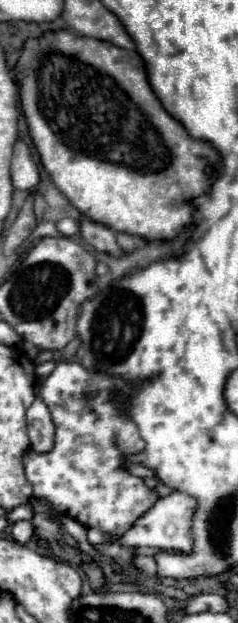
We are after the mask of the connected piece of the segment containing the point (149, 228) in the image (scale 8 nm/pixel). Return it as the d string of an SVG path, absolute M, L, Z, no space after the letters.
M58 30L58 32L46 32L42 34L38 40L30 38L24 42L20 60L16 64L16 78L20 84L20 102L22 102L22 114L26 118L28 124L28 134L40 154L40 162L44 166L44 170L52 176L54 184L68 196L68 200L72 202L74 208L78 208L84 216L90 216L90 220L106 224L108 228L116 230L116 232L128 232L128 234L136 234L142 236L146 240L164 240L164 238L174 238L176 234L182 232L184 226L192 224L192 206L188 204L190 198L202 196L208 192L210 180L204 172L206 164L216 164L220 160L220 154L204 140L194 140L192 136L188 136L188 132L184 130L184 126L174 120L160 104L160 100L156 98L156 94L152 92L148 78L146 78L146 68L142 58L138 56L136 50L122 50L114 44L102 42L102 40L94 40L94 38L86 38L86 36L78 36L72 34L68 30Z

